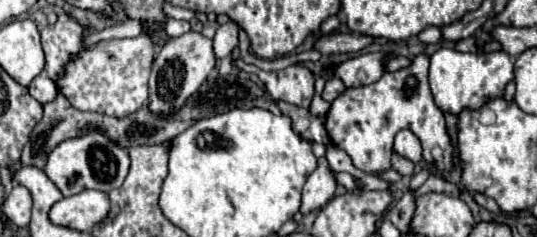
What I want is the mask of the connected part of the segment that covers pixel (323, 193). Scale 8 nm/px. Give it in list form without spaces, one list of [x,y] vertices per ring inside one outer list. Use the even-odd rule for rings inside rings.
[[[326,157],[318,159],[318,167],[314,169],[314,173],[308,177],[304,191],[302,191],[302,207],[300,213],[310,213],[314,209],[324,207],[336,191],[336,175],[330,169]]]

